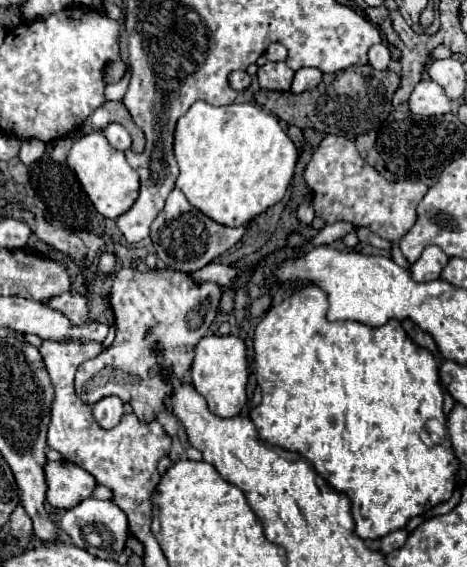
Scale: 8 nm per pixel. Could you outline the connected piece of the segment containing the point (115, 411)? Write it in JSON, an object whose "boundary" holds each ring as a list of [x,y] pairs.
{"boundary":[[[108,397],[108,399],[100,399],[94,405],[94,417],[100,423],[102,429],[112,429],[120,423],[120,417],[124,413],[124,403],[116,397]]]}

